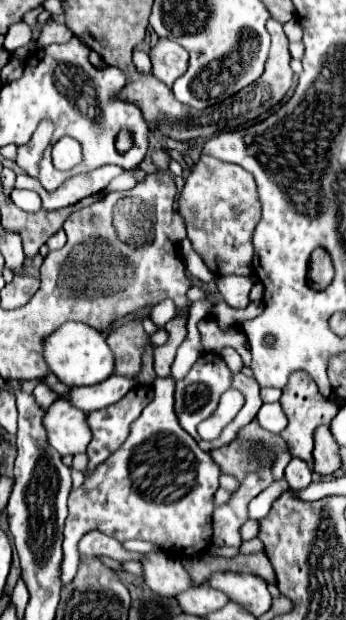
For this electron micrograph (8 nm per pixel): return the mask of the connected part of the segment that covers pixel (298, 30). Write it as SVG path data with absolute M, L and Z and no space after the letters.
M296 19L294 21L288 21L284 25L284 31L286 31L288 41L300 41L302 39L302 27L300 27L300 23Z

